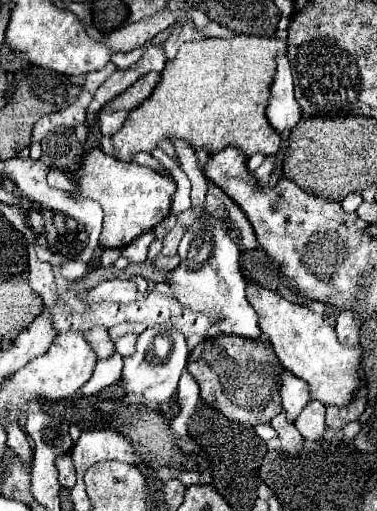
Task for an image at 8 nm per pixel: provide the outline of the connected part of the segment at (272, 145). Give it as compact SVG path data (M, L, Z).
M234 36L234 38L200 38L192 42L184 42L176 54L174 60L166 62L164 70L160 72L160 82L138 106L138 110L132 110L124 122L124 126L118 130L118 134L112 136L116 156L124 162L130 160L136 152L152 152L160 138L178 136L186 140L192 148L204 148L208 154L214 154L218 150L224 150L226 146L238 146L244 156L252 156L256 152L262 154L276 154L280 148L280 134L272 130L268 118L266 118L266 102L270 98L270 84L274 80L276 70L276 56L286 54L286 42L280 38L258 38L258 36Z

